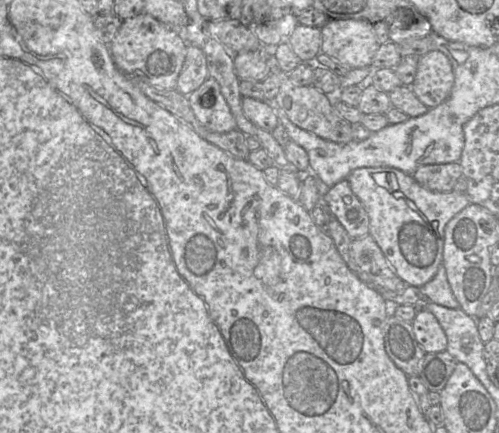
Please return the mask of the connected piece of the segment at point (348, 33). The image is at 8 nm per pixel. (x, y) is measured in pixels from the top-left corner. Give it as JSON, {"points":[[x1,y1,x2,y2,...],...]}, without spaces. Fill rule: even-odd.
{"points":[[329,20,321,33,321,52,350,69,370,68,380,47,374,25,364,20]]}

